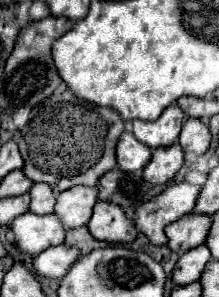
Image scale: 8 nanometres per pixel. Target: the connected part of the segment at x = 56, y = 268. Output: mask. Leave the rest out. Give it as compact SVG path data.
M58 244L58 246L52 246L44 252L40 252L36 258L34 258L34 270L38 276L44 276L44 278L50 278L50 280L60 280L72 262L76 262L80 258L80 252L74 248L74 246L68 246L68 244Z

